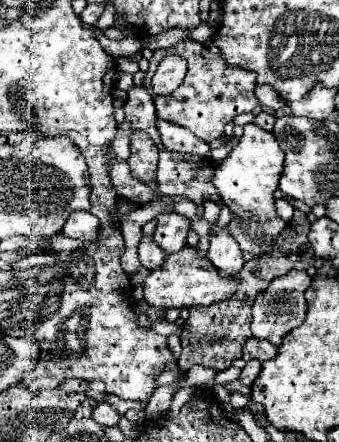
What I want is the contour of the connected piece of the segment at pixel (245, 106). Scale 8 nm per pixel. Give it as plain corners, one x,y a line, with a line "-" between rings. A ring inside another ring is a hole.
183,39
177,45
169,49
157,49
153,53
153,59
149,61
149,69
145,73
145,79
151,81
155,67
167,53
177,53
183,59
187,59
189,69
183,79
183,83
173,91
173,95
153,95
157,117
177,123
185,129
189,129
195,137
199,137
205,143
211,143
223,135
223,127
239,113
253,111
259,105
259,99
253,93
255,87
255,75
251,71
245,71
241,67
227,67
221,59
221,55
215,55
209,51
209,47
193,41

